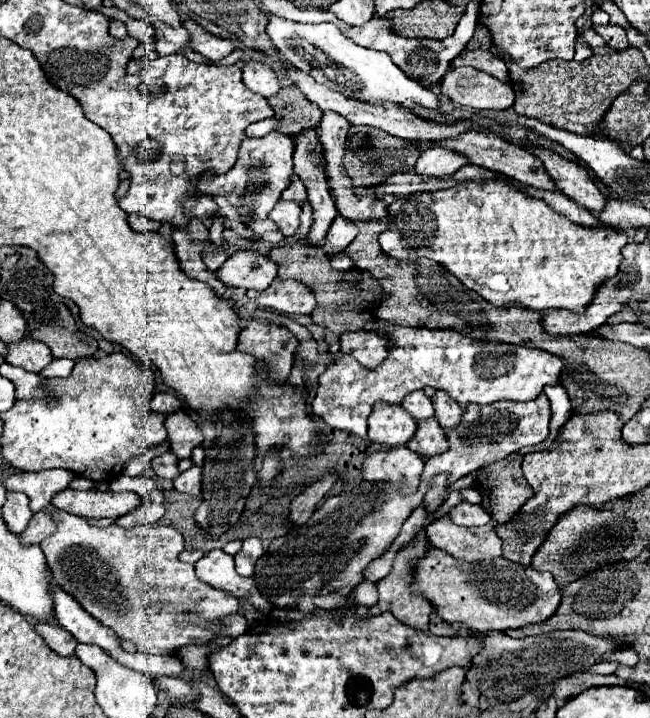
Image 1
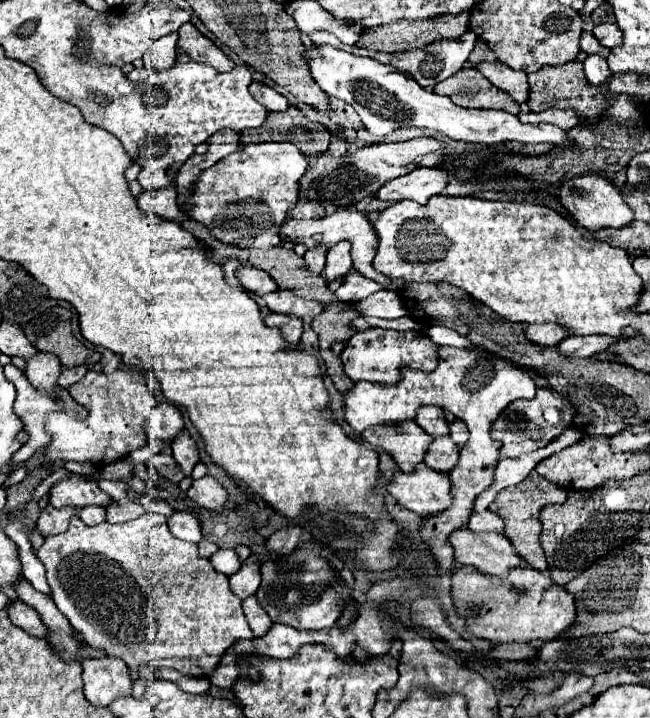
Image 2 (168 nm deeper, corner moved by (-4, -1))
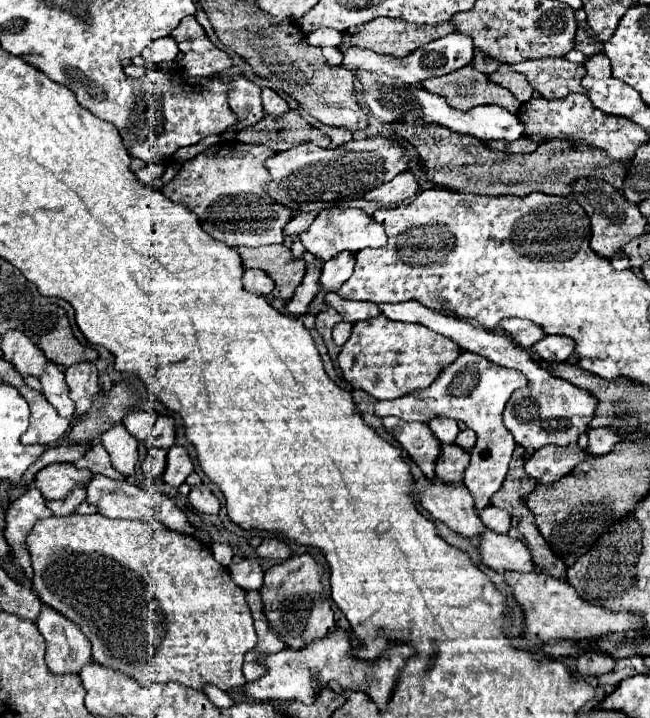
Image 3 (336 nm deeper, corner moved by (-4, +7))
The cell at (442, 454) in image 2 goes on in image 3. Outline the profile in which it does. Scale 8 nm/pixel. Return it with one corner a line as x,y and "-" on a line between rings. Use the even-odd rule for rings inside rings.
441,444
441,454
435,462
435,476
447,484
459,484
463,470
469,464
469,452
457,444

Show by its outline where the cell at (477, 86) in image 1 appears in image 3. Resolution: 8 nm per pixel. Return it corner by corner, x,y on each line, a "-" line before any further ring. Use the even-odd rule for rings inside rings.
471,64
445,76
429,78
421,86
439,96
445,96
447,102
457,110
469,110
481,104
499,104
509,112
517,114
521,108
521,102
507,88
491,82

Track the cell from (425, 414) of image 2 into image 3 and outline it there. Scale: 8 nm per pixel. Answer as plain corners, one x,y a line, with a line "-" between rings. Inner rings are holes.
435,416
435,418
431,418
427,424
429,424
431,432
433,432
443,444
453,444
453,442
455,442
455,436
457,436
457,432
459,432
459,426
457,426
455,420
445,418
445,416

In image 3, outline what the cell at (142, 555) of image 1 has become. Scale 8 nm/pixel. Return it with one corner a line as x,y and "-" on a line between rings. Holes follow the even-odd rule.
73,514
67,518
45,518
35,524
31,534
27,536
29,552
31,552
31,562
33,562
33,590
39,596
39,600
51,608
57,608
63,616
67,616
71,622
75,622
81,632
91,640
93,644
93,660
111,666
115,670
121,670
127,676
133,676
139,684
149,684
149,682
179,682
189,688
201,688
203,684
215,684
221,690
229,690
233,686
243,686
245,676
241,672
243,666
243,656
257,644
257,636
253,630
253,618
251,610
247,608
245,602
245,592
239,588
225,566
215,562
211,556
211,550
207,544
203,544
199,538
191,534
179,534
173,530
167,530
165,524
155,522
155,520
115,520
107,518
101,514

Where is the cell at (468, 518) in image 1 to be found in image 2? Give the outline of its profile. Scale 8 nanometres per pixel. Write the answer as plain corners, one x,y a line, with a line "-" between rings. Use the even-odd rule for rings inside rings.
485,510
485,512
479,512
479,514
477,512
471,514
467,528
473,530
473,532
497,532
497,534
501,534
505,530
505,524
497,514

